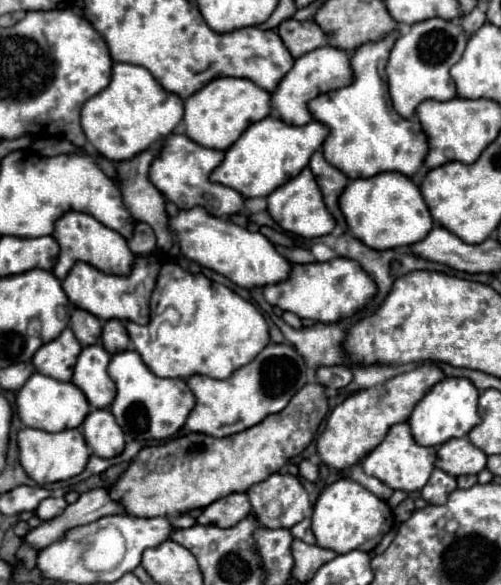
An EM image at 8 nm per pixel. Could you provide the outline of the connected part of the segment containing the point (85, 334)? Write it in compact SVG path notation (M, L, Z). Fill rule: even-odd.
M74 309L72 311L70 329L74 329L74 335L78 337L78 341L82 343L82 347L100 343L102 325L104 323L98 321L98 317L90 317L90 313L82 313L82 309Z

